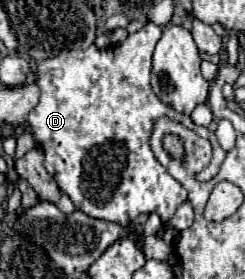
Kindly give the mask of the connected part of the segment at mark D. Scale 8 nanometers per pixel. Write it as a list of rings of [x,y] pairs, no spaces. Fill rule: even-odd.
[[[146,23],[140,31],[128,35],[128,39],[120,45],[112,45],[108,49],[98,49],[96,45],[90,45],[88,49],[60,53],[58,57],[42,61],[38,65],[38,85],[42,91],[40,103],[28,113],[28,123],[36,143],[42,147],[46,155],[44,161],[46,171],[56,179],[60,191],[68,193],[76,209],[88,213],[90,217],[120,223],[124,227],[140,213],[156,213],[164,225],[164,239],[172,247],[180,231],[170,227],[168,223],[174,217],[178,205],[186,201],[186,189],[180,187],[180,183],[174,181],[166,173],[166,169],[162,169],[162,165],[154,159],[148,147],[148,137],[152,133],[154,121],[162,115],[168,115],[174,121],[182,123],[184,127],[194,129],[198,135],[206,137],[214,149],[212,163],[208,165],[208,169],[220,169],[226,151],[220,147],[216,135],[210,129],[194,125],[186,113],[170,109],[154,95],[150,87],[150,69],[152,69],[152,51],[160,35],[162,27]]]

